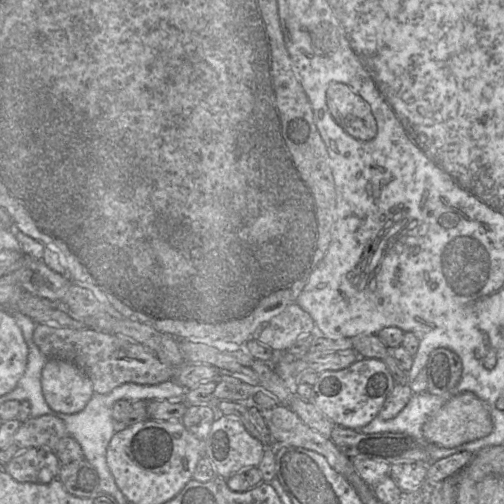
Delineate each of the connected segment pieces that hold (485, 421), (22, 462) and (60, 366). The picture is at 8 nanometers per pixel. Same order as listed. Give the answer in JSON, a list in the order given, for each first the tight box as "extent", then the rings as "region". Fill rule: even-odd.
[{"extent":[423,392,493,448],"region":[[[472,392],[461,393],[447,401],[423,426],[423,434],[428,442],[443,448],[454,448],[489,435],[493,422],[489,406]]]},{"extent":[4,448,61,484],"region":[[[29,448],[14,456],[4,468],[17,482],[47,484],[57,478],[61,465],[55,453]]]},{"extent":[41,359,94,414],"region":[[[48,359],[41,373],[41,387],[48,406],[62,414],[82,411],[94,395],[87,375],[76,365]]]}]

